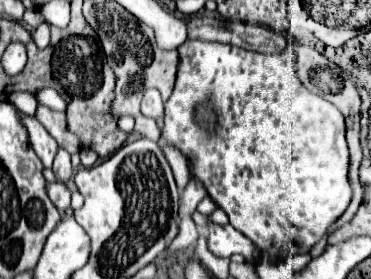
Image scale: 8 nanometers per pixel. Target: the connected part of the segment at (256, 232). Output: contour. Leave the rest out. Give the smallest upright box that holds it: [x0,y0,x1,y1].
[158,40,352,260]

